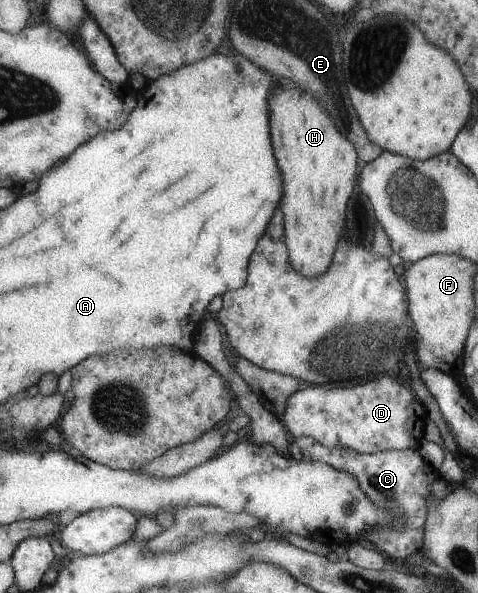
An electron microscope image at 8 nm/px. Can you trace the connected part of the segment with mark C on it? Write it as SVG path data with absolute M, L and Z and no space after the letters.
M305 436L303 438L289 438L289 446L291 450L288 450L287 454L290 457L301 456L303 462L307 460L313 460L313 462L325 462L327 466L334 468L335 470L341 470L347 472L349 476L357 478L357 482L364 494L368 496L372 502L377 504L381 510L392 511L393 514L397 514L399 520L403 520L401 528L381 528L381 530L369 530L367 534L362 538L362 542L367 545L373 546L380 552L385 552L390 557L407 557L416 551L421 550L423 545L423 524L427 520L428 516L428 495L431 490L431 484L433 480L441 478L438 471L435 470L428 462L421 458L419 450L407 449L407 450L385 450L374 453L359 453L349 448L329 448L327 446L321 446L321 443L317 442L316 439Z

